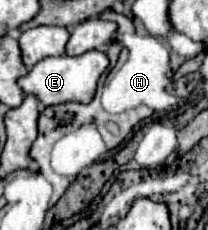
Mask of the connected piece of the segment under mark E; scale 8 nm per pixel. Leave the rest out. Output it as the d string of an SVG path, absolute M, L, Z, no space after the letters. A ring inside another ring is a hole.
M88 51L78 57L70 57L70 55L46 57L46 59L38 61L28 75L20 77L18 85L22 87L22 91L26 95L38 97L46 107L68 103L68 101L88 103L88 101L92 101L92 97L96 93L96 83L100 79L100 75L106 71L106 67L108 67L108 57L102 51Z

